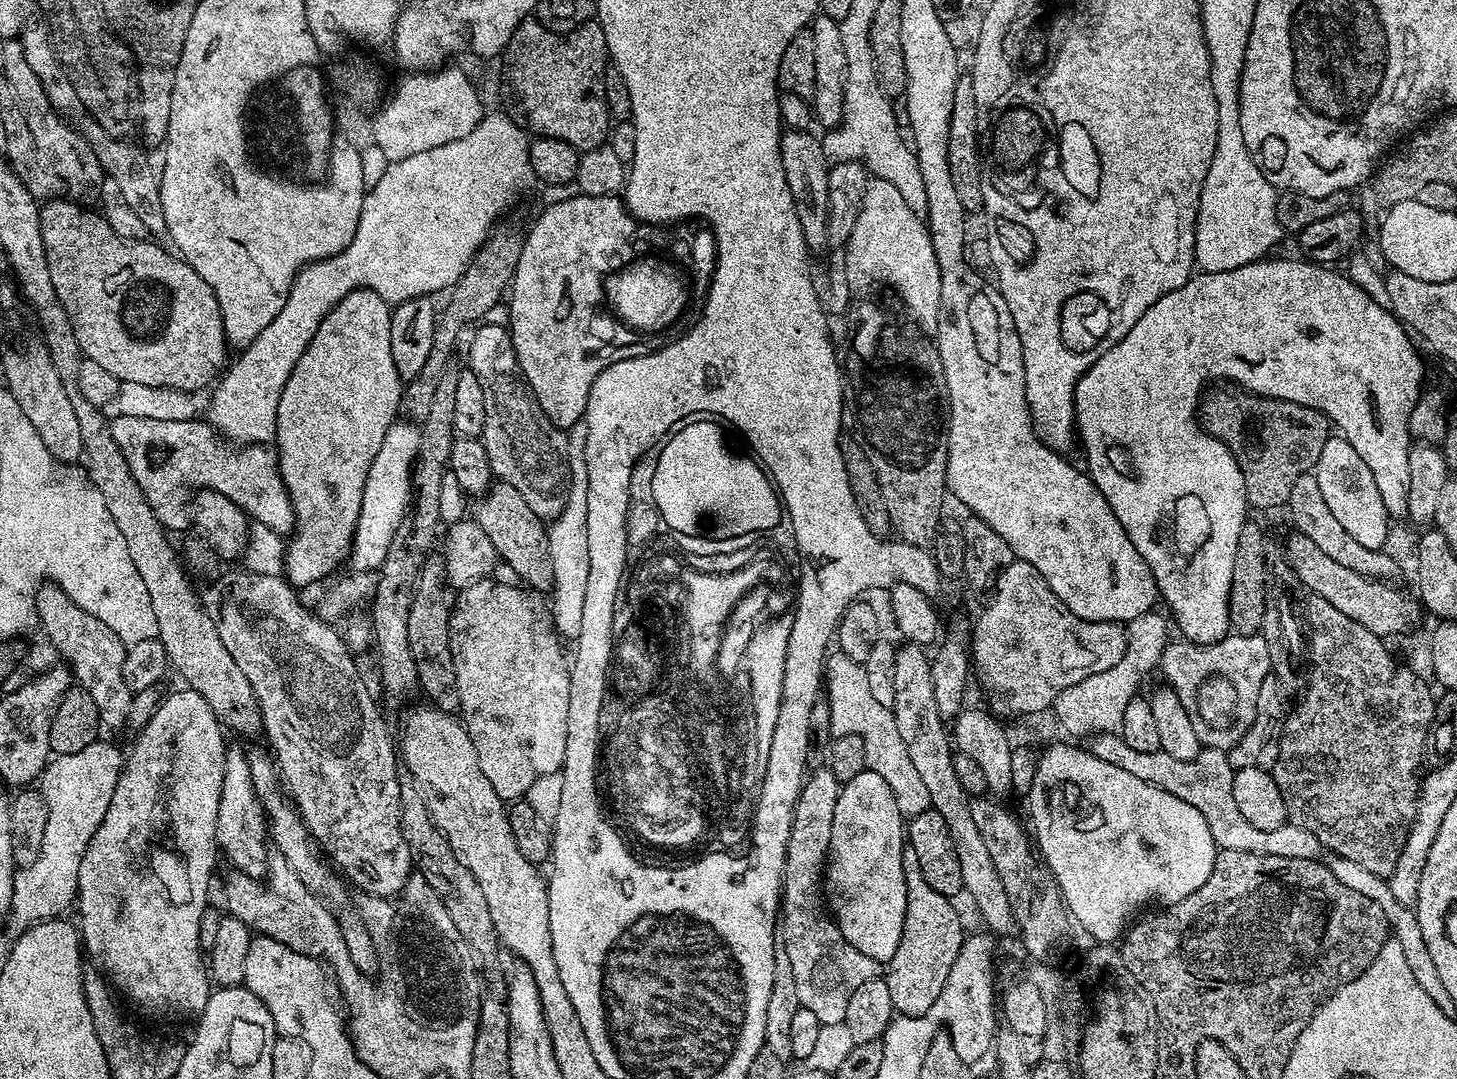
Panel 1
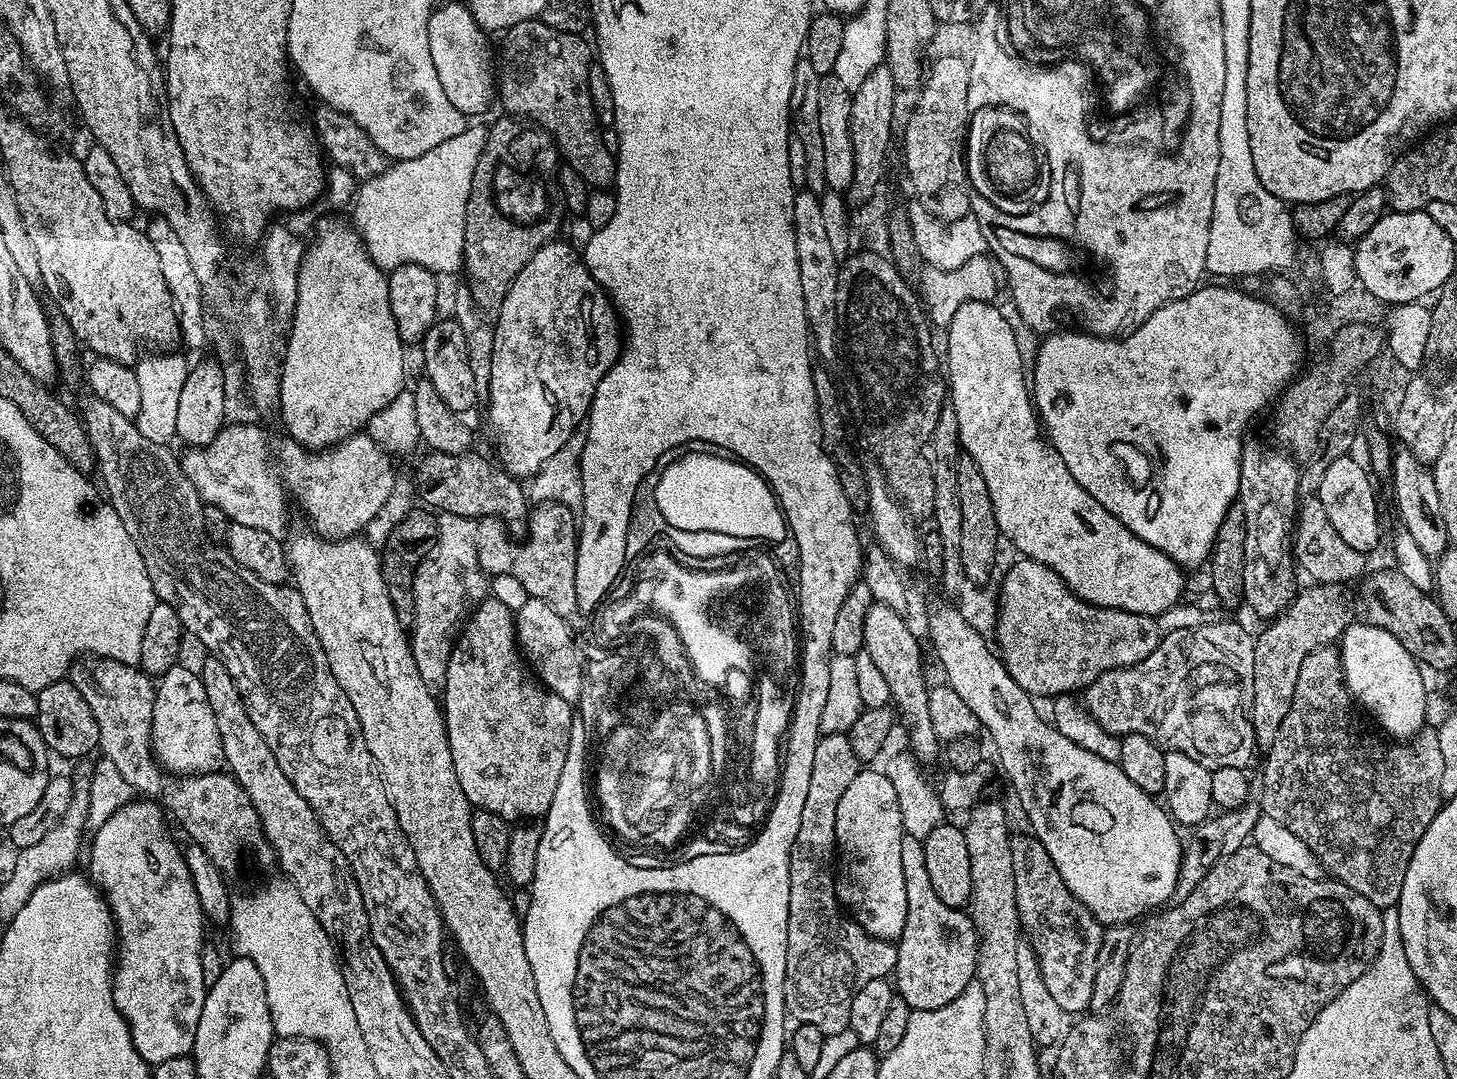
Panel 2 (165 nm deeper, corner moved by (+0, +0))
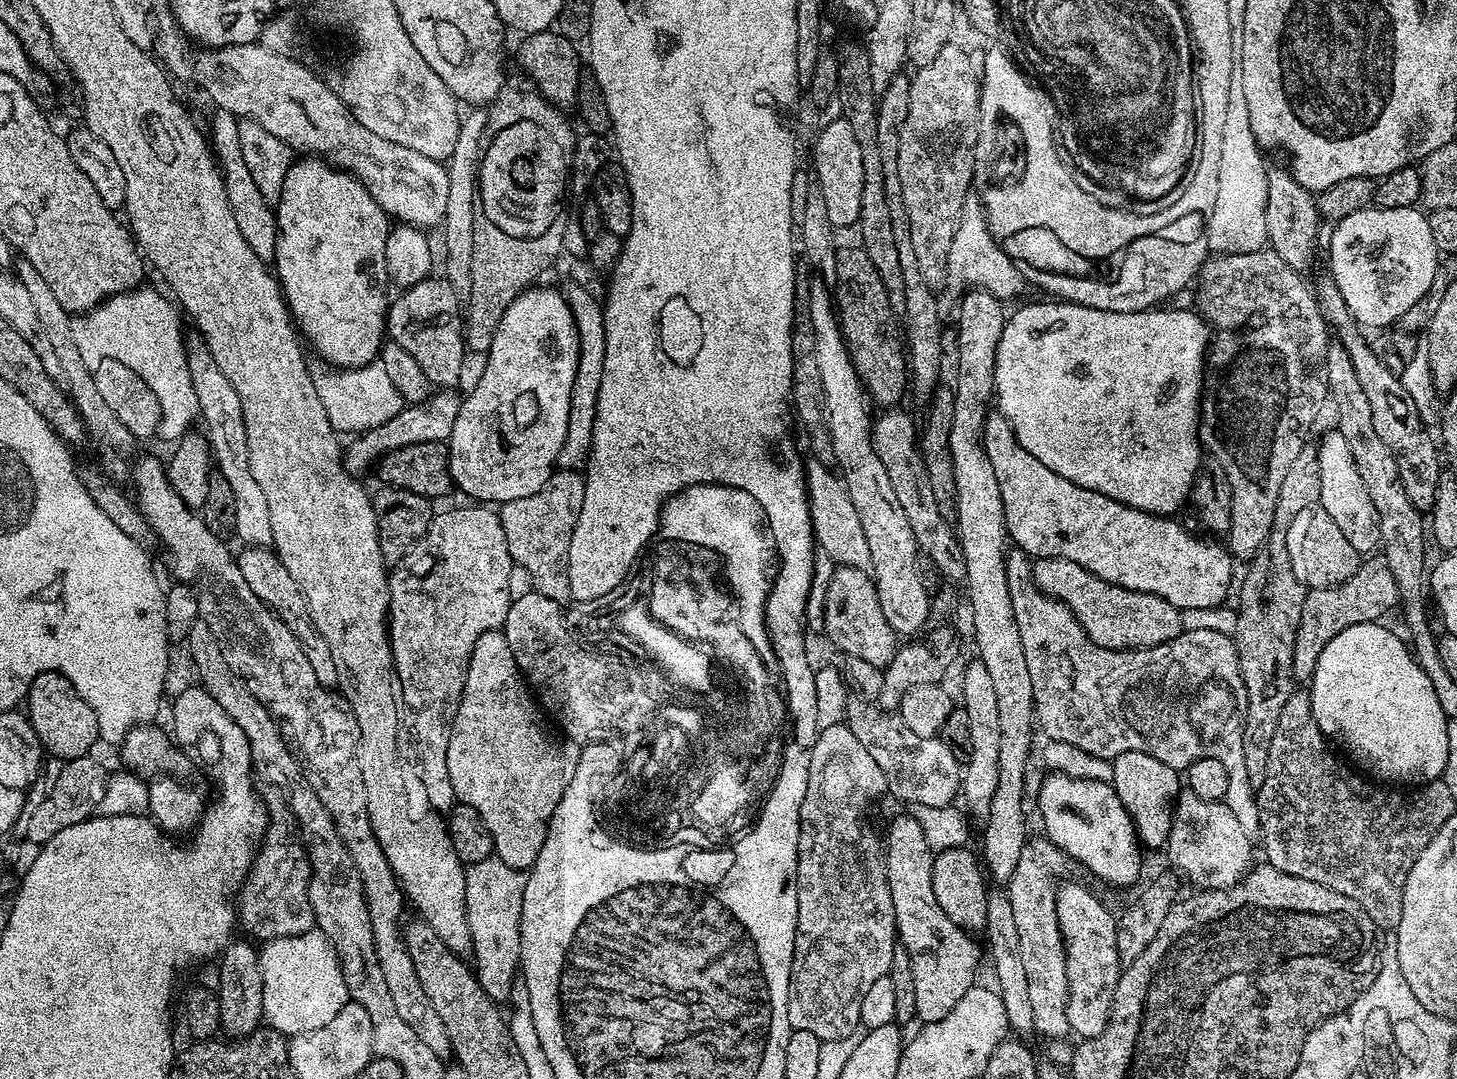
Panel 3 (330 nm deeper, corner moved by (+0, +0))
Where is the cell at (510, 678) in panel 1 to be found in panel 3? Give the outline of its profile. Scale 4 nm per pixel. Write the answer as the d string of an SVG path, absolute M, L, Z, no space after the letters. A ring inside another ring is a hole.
M503 631L487 632L482 634L482 638L478 638L478 642L474 642L474 650L468 659L468 669L466 670L464 697L458 706L458 714L454 718L454 724L450 730L450 746L446 746L446 766L450 770L450 786L454 786L456 800L466 806L474 806L474 810L478 810L478 814L482 814L482 822L486 822L486 830L490 830L494 855L502 862L506 862L506 866L531 869L538 854L542 854L542 842L546 842L550 818L554 814L554 810L560 808L562 794L568 792L571 780L582 768L582 757L578 745L558 734L557 729L550 723L549 717L542 711L524 677L520 675L520 668L514 662L514 654L510 650L510 642L506 642Z

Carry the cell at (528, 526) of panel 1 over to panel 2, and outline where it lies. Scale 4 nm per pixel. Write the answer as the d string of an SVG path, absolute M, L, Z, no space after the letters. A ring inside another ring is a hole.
M469 450L462 454L446 454L445 452L429 451L428 456L420 460L420 465L416 468L416 488L420 491L420 496L429 509L437 513L453 512L459 516L471 516L479 518L481 516L496 516L509 526L515 524L523 525L530 515L530 500L522 487L521 481L517 477L505 472L499 463L487 460L484 456L479 456L476 450Z

